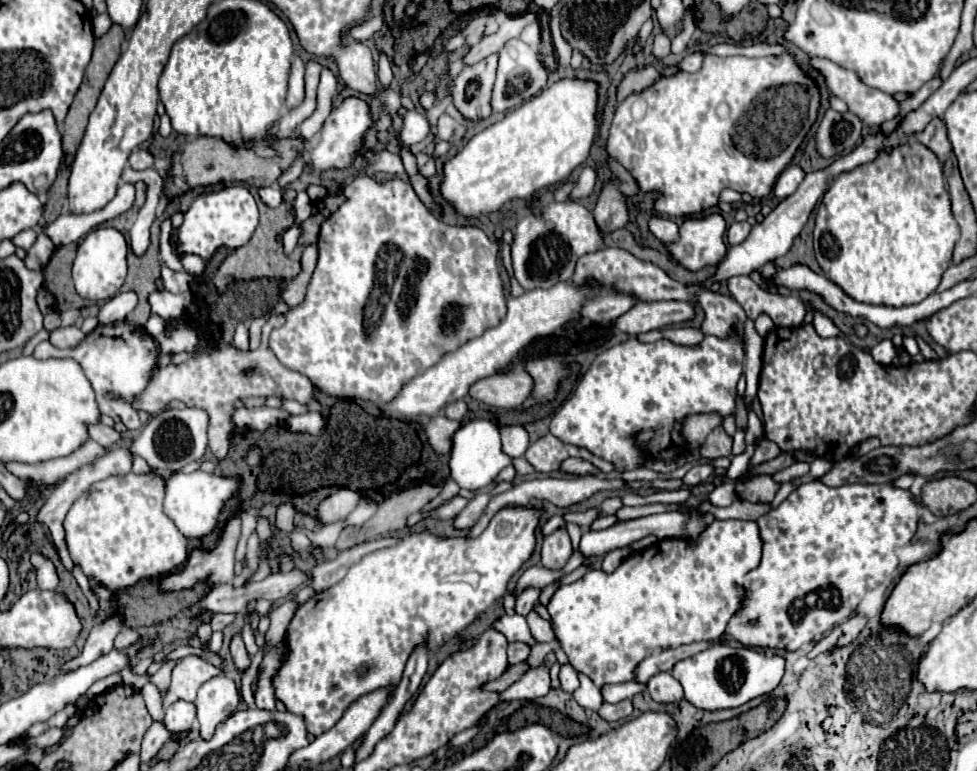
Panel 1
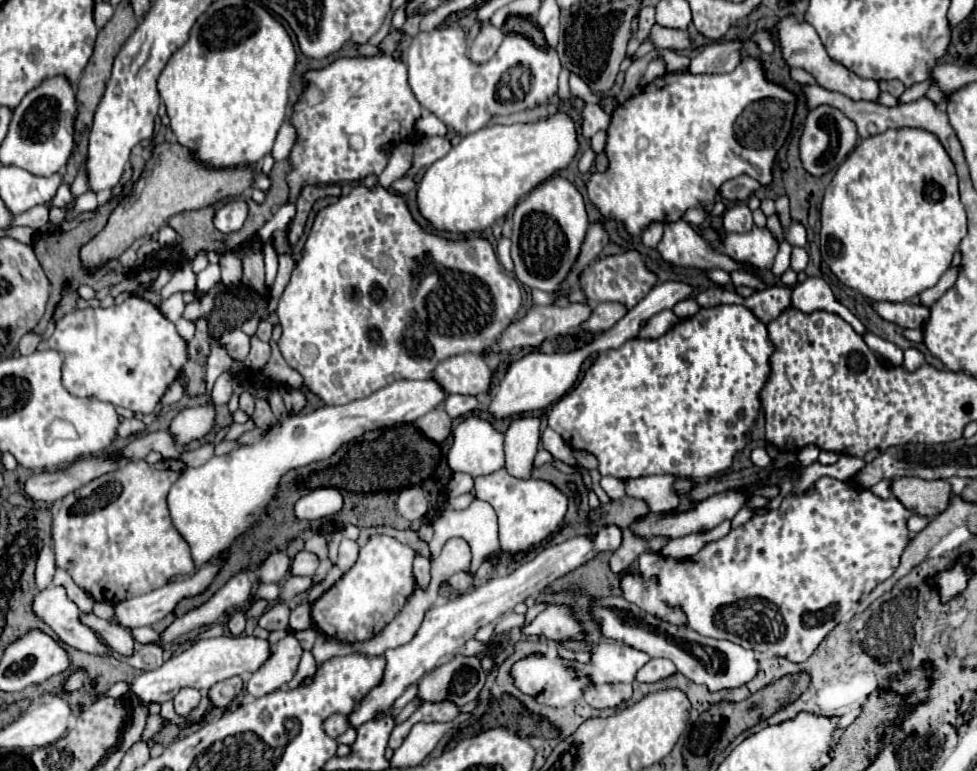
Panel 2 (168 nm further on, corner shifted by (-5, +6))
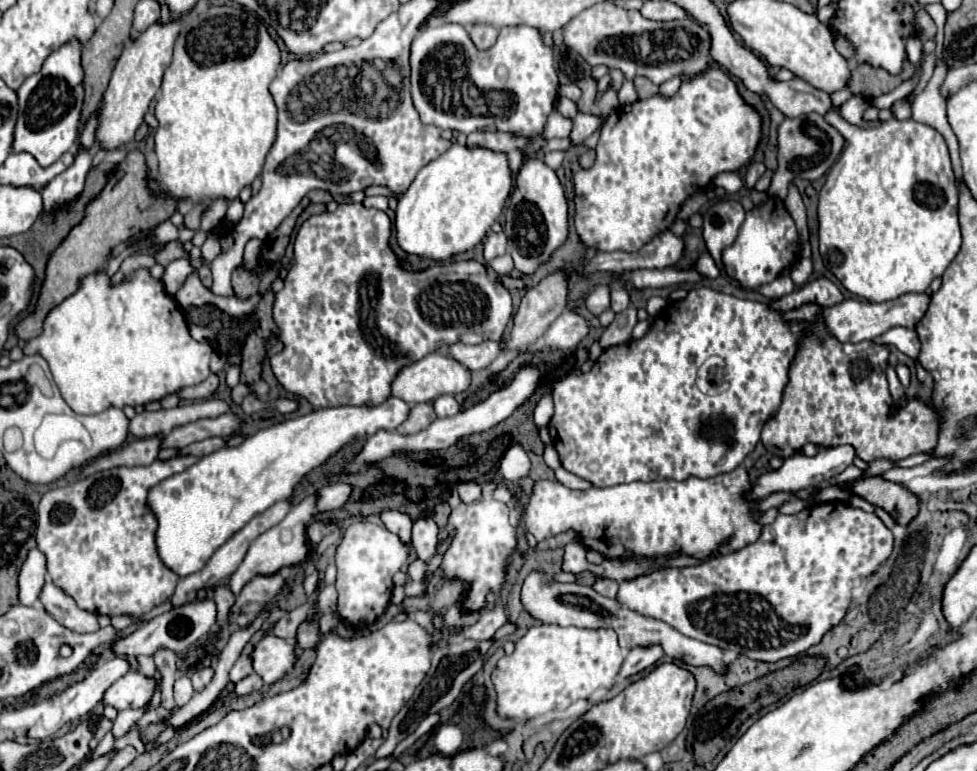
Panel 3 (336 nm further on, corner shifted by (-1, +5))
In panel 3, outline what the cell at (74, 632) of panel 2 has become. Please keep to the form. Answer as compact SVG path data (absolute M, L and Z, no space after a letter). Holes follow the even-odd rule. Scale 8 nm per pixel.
M203 600L203 602L189 602L183 606L175 606L169 612L163 612L155 618L151 618L149 622L141 624L131 636L117 640L113 644L113 650L121 656L139 656L139 654L147 654L153 656L157 650L167 648L173 652L183 652L189 646L193 646L201 636L205 636L213 626L215 626L215 618L217 618L217 606L215 600Z

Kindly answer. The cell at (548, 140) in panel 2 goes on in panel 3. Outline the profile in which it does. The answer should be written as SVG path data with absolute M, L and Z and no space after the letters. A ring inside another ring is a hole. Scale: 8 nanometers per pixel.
M453 144L445 154L441 154L439 158L435 158L435 160L429 162L427 166L423 166L423 168L419 170L417 178L413 180L413 184L409 186L409 190L407 190L405 194L399 196L399 204L397 204L397 210L395 210L397 244L399 244L399 248L401 248L403 252L413 254L413 256L419 256L419 258L427 258L427 260L433 260L433 262L445 262L445 260L451 260L453 256L471 250L473 246L477 246L477 244L485 238L487 230L489 230L489 228L493 226L493 222L499 218L499 214L501 214L501 210L503 210L503 206L505 206L505 202L507 202L511 190L513 190L513 174L509 172L509 164L507 164L505 154L495 154L495 152L485 150L485 148L467 148L467 146L463 146L463 144Z

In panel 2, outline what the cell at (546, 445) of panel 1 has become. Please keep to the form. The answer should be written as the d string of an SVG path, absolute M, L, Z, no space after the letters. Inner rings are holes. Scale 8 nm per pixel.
M573 451L573 457L577 459L577 463L585 469L595 469L599 463L595 461L595 455L593 453L587 453L587 451Z

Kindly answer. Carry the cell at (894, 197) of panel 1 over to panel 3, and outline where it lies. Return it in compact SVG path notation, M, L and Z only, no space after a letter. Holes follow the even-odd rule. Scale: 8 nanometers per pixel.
M829 110L823 118L847 140L819 192L819 250L825 266L849 292L871 302L893 300L907 292L925 292L961 248L957 220L959 190L943 136L913 118L905 122L891 118L865 128L845 122L835 110Z

